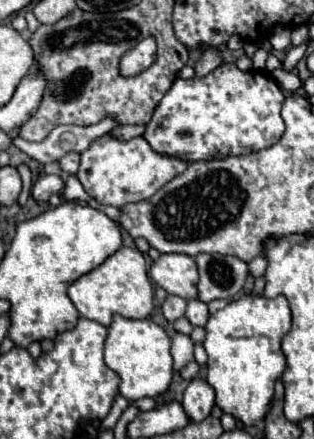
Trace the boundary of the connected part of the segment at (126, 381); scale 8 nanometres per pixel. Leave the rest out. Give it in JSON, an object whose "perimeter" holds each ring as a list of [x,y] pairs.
{"perimeter":[[[113,315],[113,323],[109,325],[105,339],[105,365],[121,377],[119,393],[125,399],[137,401],[143,397],[159,397],[169,389],[173,377],[173,359],[169,347],[171,339],[167,337],[165,329],[151,319],[135,321]]]}

